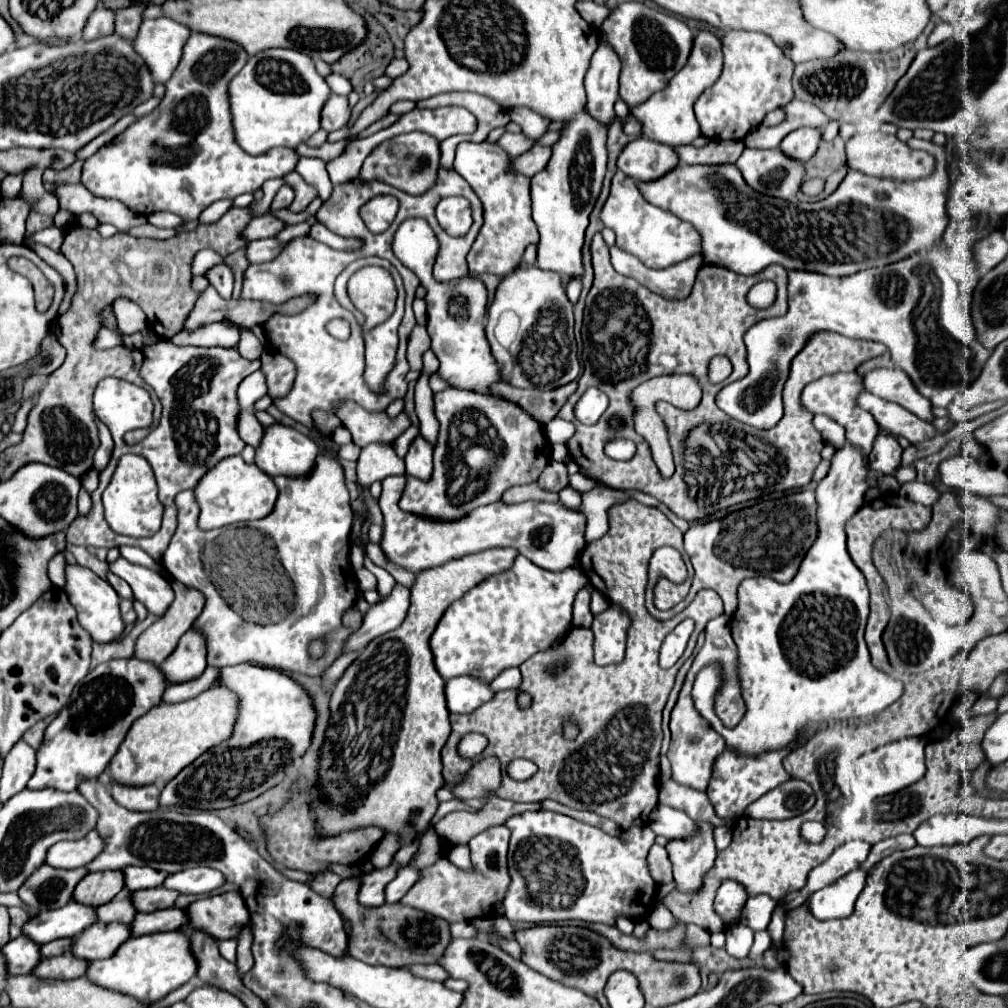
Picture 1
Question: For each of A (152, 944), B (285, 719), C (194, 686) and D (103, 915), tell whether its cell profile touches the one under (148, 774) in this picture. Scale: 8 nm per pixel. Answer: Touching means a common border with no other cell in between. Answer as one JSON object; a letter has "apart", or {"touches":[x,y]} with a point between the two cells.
{"A":"apart","B":{"touches":[220,742]},"C":{"touches":[188,698]},"D":"apart"}

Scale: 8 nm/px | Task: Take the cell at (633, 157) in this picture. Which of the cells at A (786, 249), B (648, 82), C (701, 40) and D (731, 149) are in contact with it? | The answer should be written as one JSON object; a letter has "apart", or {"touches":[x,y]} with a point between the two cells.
{"A":{"touches":[660,176]},"B":"apart","C":{"touches":[656,140]},"D":{"touches":[676,153]}}

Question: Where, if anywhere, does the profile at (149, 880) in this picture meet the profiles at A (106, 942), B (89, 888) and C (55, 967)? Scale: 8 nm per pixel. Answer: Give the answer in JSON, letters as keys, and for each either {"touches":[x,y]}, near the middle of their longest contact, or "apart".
{"A":"apart","B":{"touches":[123,877]},"C":"apart"}

